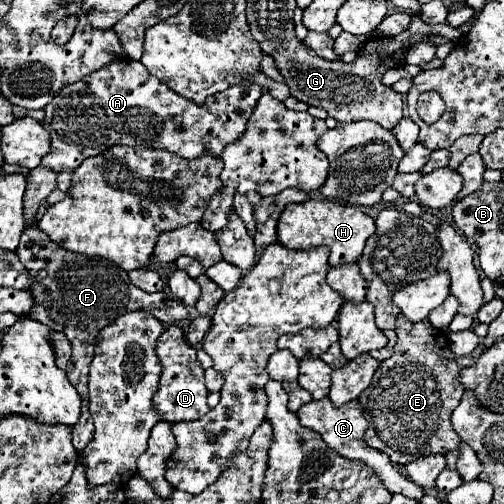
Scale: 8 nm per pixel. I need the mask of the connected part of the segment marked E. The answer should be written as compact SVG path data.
M398 315L396 319L396 335L398 341L394 345L394 353L390 359L382 361L374 373L372 383L366 387L366 391L358 397L362 405L364 419L368 421L366 429L366 443L378 451L384 451L394 465L408 465L410 461L416 461L418 457L430 455L430 453L446 453L448 451L448 439L458 437L458 433L452 427L450 415L458 407L462 399L462 385L458 383L458 373L464 367L470 367L474 359L470 355L460 357L450 351L448 335L440 329L434 329L434 325L424 319L418 323L410 323L406 317Z

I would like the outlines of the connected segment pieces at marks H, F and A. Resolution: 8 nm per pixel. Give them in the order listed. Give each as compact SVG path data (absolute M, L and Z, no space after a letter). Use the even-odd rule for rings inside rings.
M310 199L306 203L292 203L280 215L278 241L288 249L312 249L326 245L330 249L328 263L338 267L344 263L356 263L366 247L366 241L374 235L374 219L356 207L332 203L328 199Z
M36 225L24 229L16 251L28 271L36 273L38 269L48 269L48 275L30 287L34 297L38 297L38 309L34 309L30 317L42 321L44 325L50 325L52 329L66 333L68 341L72 343L72 357L66 367L66 373L70 383L76 387L76 391L82 397L82 415L80 421L72 427L74 433L72 445L80 453L92 441L94 435L92 417L88 413L88 365L94 357L94 339L100 333L100 329L112 319L136 309L142 309L144 313L156 317L164 325L174 325L174 323L182 325L188 317L188 307L182 305L182 301L178 301L172 293L166 291L146 293L134 287L128 281L126 271L120 269L116 263L106 261L102 257L88 257L88 255L78 255L74 251L68 251L58 243L54 243Z
M112 61L86 75L74 85L66 85L46 107L44 129L50 133L52 147L40 165L54 173L74 171L84 159L102 153L114 145L166 149L182 159L198 159L204 153L220 157L224 147L238 141L248 117L262 95L258 85L234 85L204 105L194 105L150 77L140 61Z

